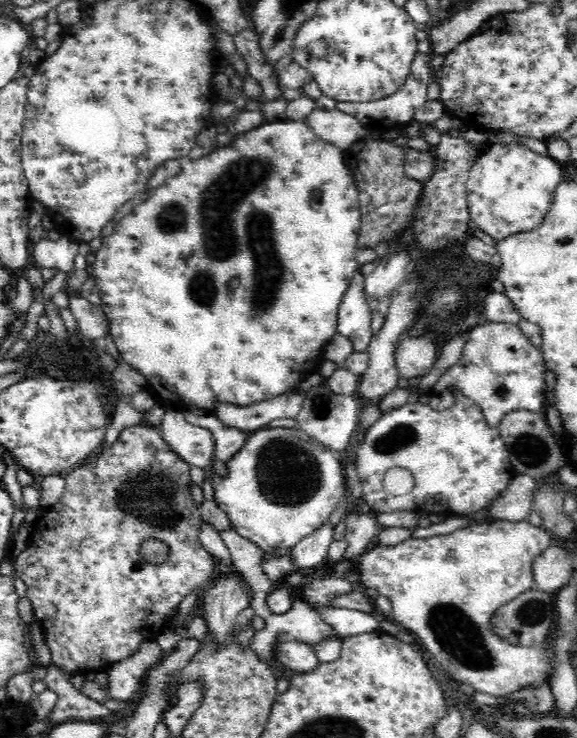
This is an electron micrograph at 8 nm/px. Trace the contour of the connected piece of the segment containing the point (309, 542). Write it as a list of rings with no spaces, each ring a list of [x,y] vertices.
[[[326,521],[292,547],[290,555],[295,571],[309,572],[329,563],[327,552],[333,541],[334,529],[330,521]]]

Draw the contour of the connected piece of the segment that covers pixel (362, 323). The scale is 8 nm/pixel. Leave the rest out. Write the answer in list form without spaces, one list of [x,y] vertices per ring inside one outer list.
[[[358,270],[343,294],[337,316],[337,333],[352,341],[354,352],[367,350],[371,338],[373,311],[364,290],[365,278]]]

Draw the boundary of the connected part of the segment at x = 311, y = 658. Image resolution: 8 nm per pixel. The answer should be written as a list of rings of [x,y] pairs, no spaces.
[[[291,639],[276,644],[274,658],[295,672],[312,672],[321,664],[312,647]]]

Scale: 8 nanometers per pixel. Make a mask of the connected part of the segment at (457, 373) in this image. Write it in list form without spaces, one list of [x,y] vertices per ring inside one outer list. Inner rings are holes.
[[[489,321],[469,329],[462,356],[441,374],[432,390],[426,393],[432,408],[446,410],[454,404],[451,390],[457,388],[480,407],[486,424],[497,428],[512,410],[545,410],[548,404],[544,382],[546,371],[541,347],[532,345],[517,324]]]

